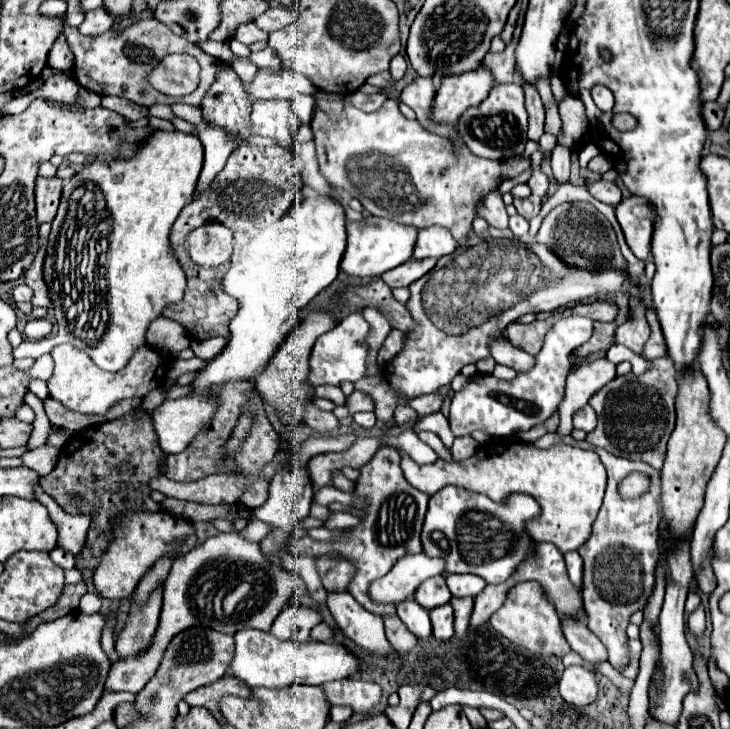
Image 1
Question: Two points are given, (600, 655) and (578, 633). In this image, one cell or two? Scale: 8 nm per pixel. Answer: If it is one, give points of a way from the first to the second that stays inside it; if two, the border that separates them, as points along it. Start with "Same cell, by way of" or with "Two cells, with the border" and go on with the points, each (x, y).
Same cell, by way of (592, 641)

